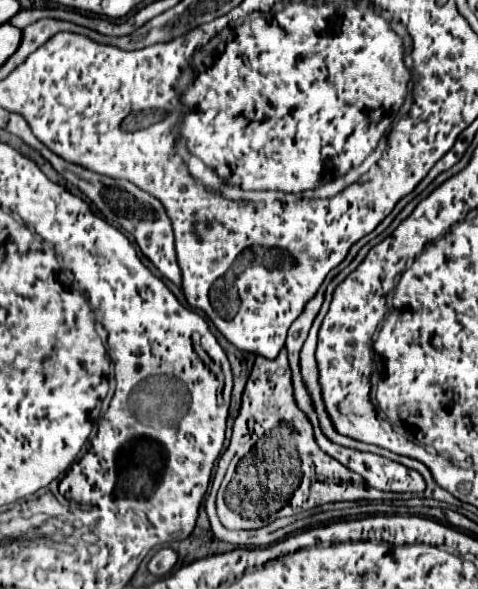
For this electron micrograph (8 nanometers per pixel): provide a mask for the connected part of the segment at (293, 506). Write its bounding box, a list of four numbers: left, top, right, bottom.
[204,348,380,548]

